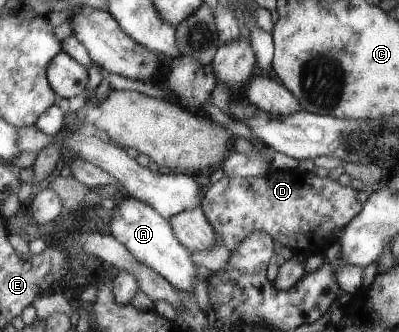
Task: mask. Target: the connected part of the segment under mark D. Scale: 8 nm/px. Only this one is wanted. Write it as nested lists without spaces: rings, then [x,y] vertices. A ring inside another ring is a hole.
[[[305,168],[272,169],[266,176],[258,178],[224,175],[220,181],[216,181],[214,185],[210,186],[206,195],[201,198],[199,205],[214,232],[224,240],[223,246],[228,252],[234,252],[255,232],[263,232],[272,237],[274,242],[280,242],[283,247],[290,248],[304,259],[314,254],[326,253],[326,249],[333,242],[338,241],[343,230],[360,215],[364,208],[364,205],[358,201],[357,191],[352,187],[342,187],[337,181],[326,178],[323,173]]]

